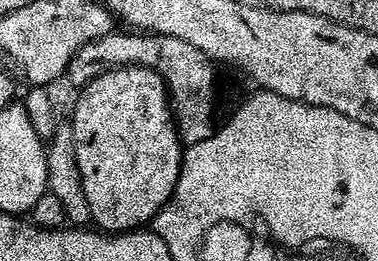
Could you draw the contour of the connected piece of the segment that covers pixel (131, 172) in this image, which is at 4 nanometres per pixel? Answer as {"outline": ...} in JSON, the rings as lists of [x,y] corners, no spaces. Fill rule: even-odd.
{"outline":[[[121,65],[107,67],[96,73],[93,80],[82,86],[78,93],[79,98],[75,101],[75,110],[71,113],[69,124],[77,143],[77,167],[81,167],[81,187],[85,187],[85,199],[91,212],[92,222],[108,235],[112,233],[130,233],[146,226],[148,223],[154,222],[155,216],[159,214],[161,207],[167,203],[167,200],[173,195],[173,191],[177,187],[179,168],[183,162],[184,146],[179,139],[179,130],[175,127],[171,103],[167,96],[167,84],[151,69],[146,69],[140,65]]]}

